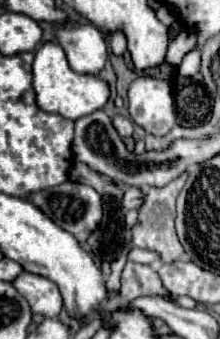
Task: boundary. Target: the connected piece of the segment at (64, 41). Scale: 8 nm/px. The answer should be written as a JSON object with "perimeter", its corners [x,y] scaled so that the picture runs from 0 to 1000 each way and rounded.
{"perimeter":[[[391,68],[336,86],[245,86],[273,139],[309,156],[309,186],[345,215],[445,221],[482,186],[482,127],[455,91]]]}

